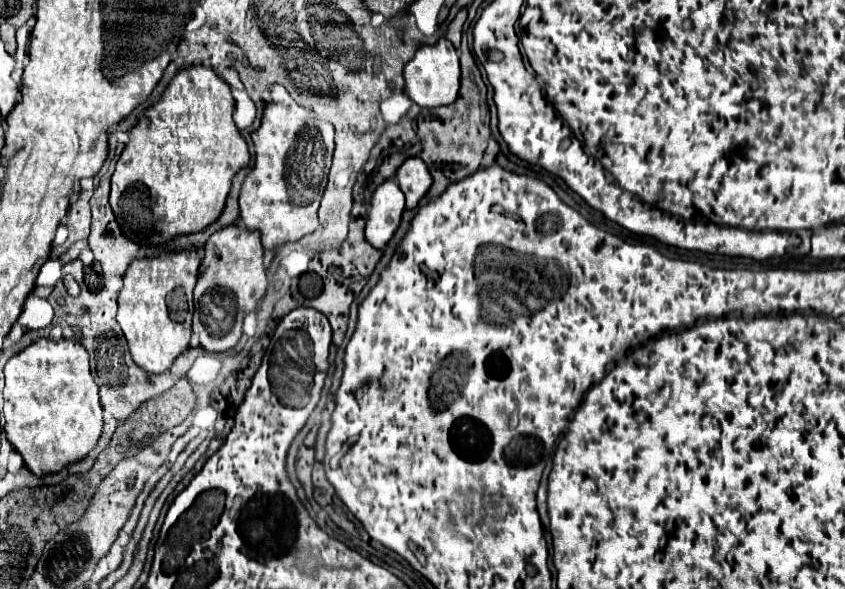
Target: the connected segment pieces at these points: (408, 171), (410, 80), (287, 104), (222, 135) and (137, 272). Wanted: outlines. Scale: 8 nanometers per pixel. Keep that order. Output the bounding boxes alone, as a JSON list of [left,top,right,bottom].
[[396,157,432,209],[404,37,460,107],[240,85,334,249],[110,65,250,245],[118,249,200,373]]

